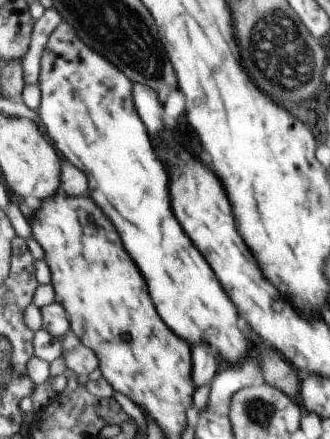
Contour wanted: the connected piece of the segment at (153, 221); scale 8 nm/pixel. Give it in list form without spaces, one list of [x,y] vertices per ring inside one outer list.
[[[62,23],[53,32],[42,59],[42,70],[39,87],[42,100],[37,114],[42,120],[46,133],[53,141],[54,147],[77,168],[81,168],[89,176],[91,194],[95,202],[109,214],[113,224],[117,226],[129,254],[141,266],[145,280],[149,282],[149,294],[153,294],[153,302],[157,302],[157,314],[185,338],[185,342],[193,345],[206,345],[216,353],[224,364],[236,364],[249,355],[244,335],[237,330],[237,310],[223,292],[215,274],[203,260],[203,256],[195,250],[195,246],[187,240],[177,220],[169,210],[169,194],[167,194],[167,174],[163,172],[163,164],[155,158],[149,146],[149,134],[139,118],[133,104],[133,82],[113,64],[101,62],[97,52],[84,43],[68,23]]]

